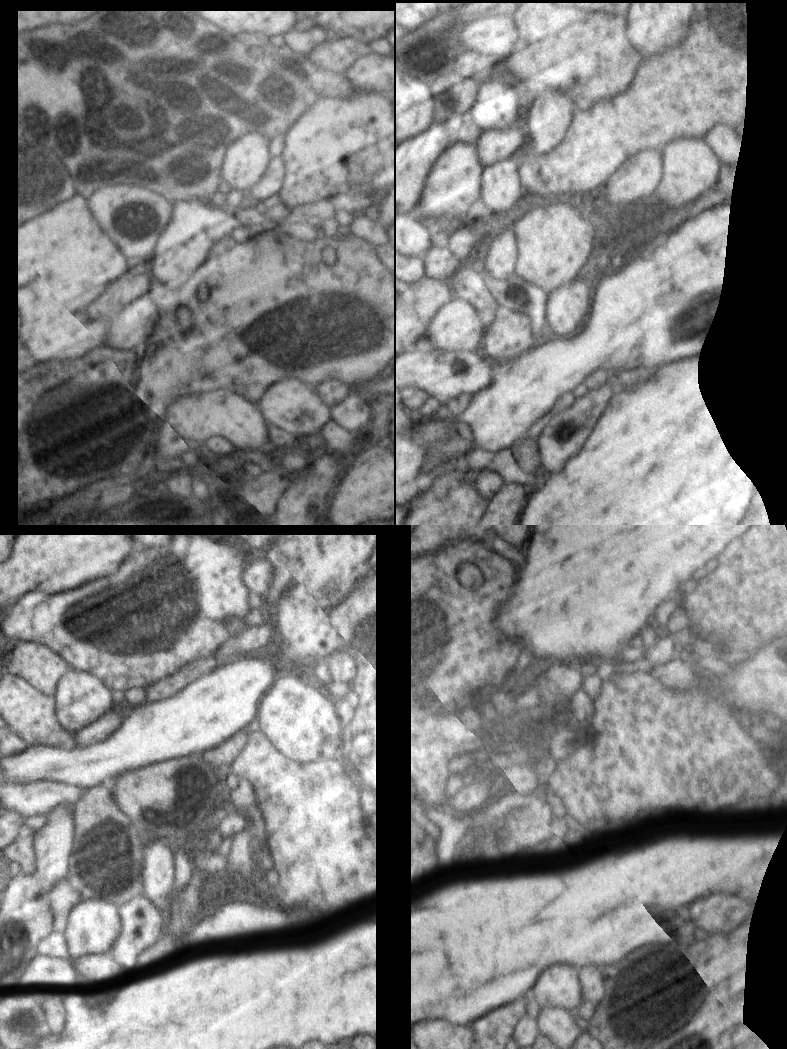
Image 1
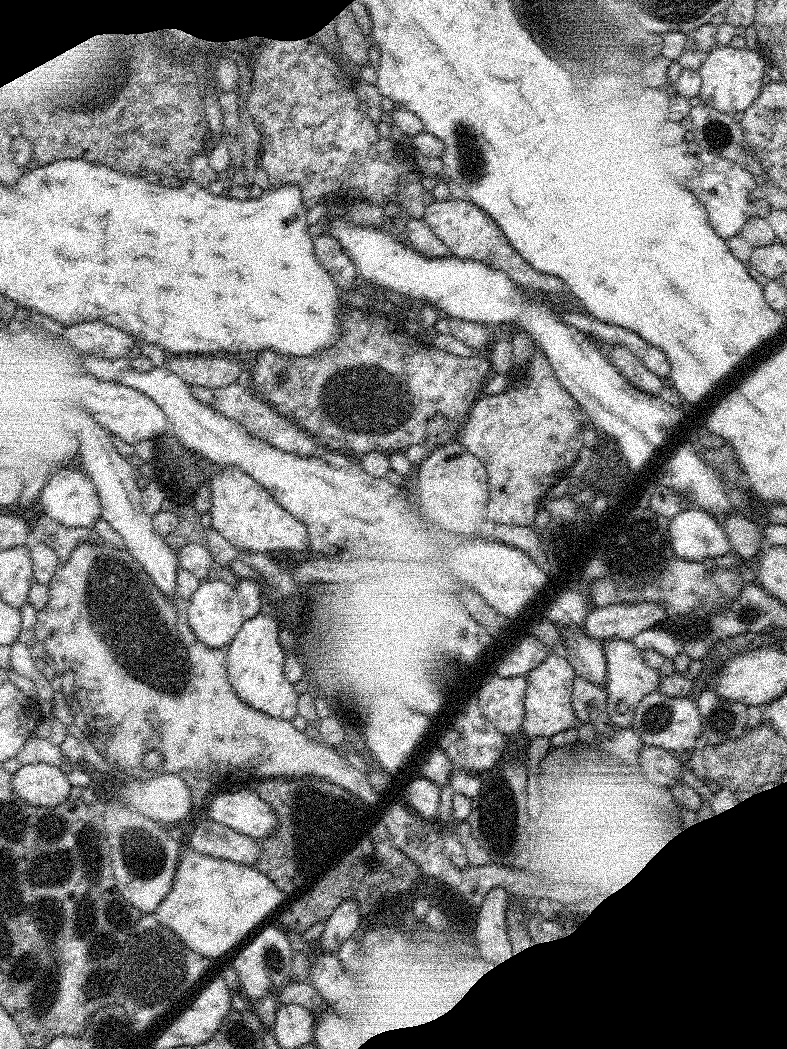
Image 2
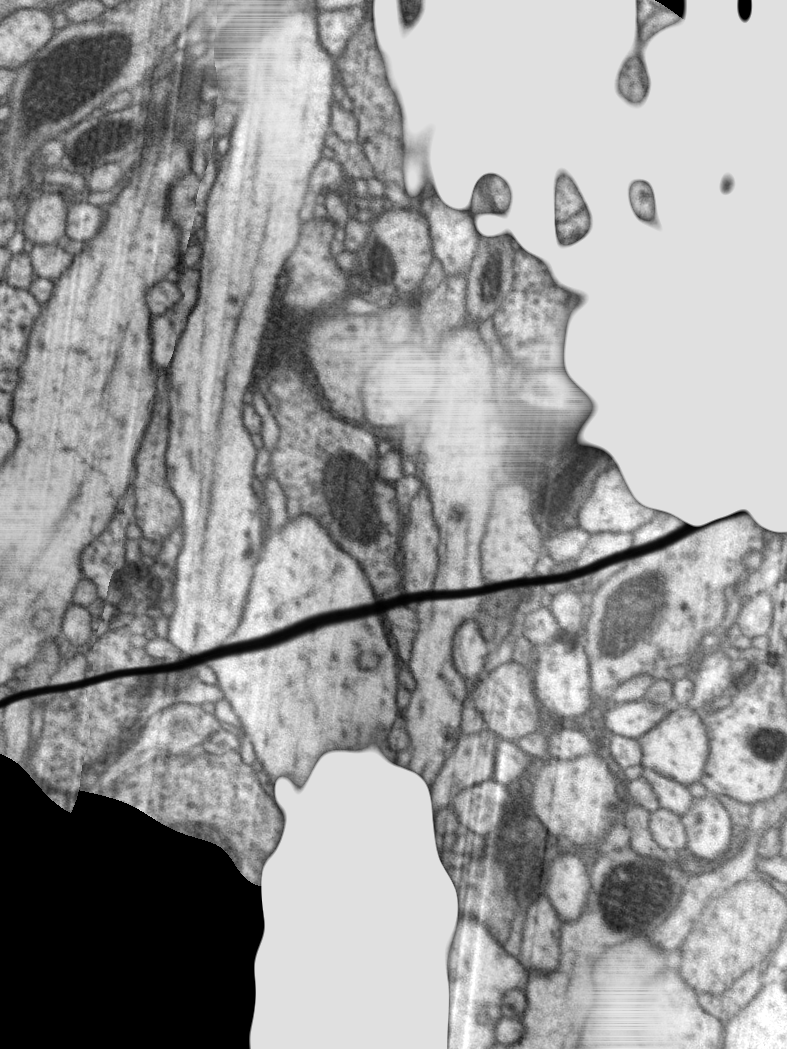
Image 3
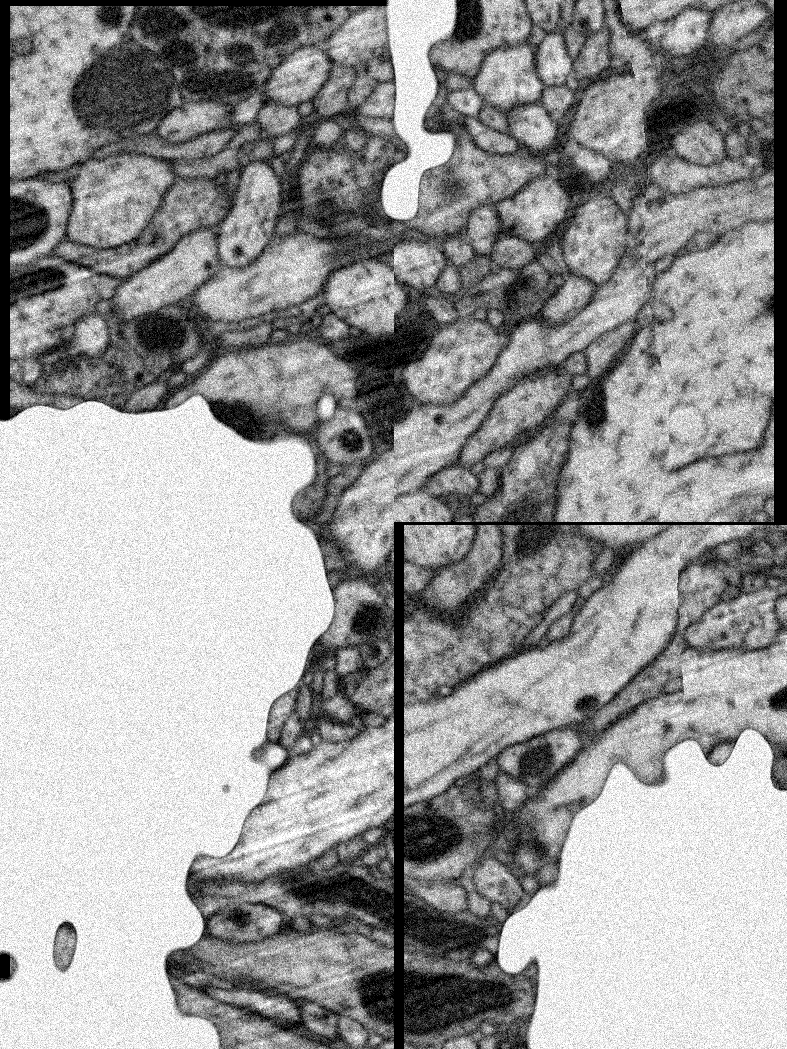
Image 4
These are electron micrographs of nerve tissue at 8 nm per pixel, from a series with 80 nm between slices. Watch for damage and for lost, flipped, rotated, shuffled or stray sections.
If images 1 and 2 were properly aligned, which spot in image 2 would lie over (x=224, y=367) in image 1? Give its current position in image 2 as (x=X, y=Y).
(x=221, y=701)

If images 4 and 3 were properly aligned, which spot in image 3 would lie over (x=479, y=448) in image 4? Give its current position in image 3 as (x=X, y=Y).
(x=423, y=492)

